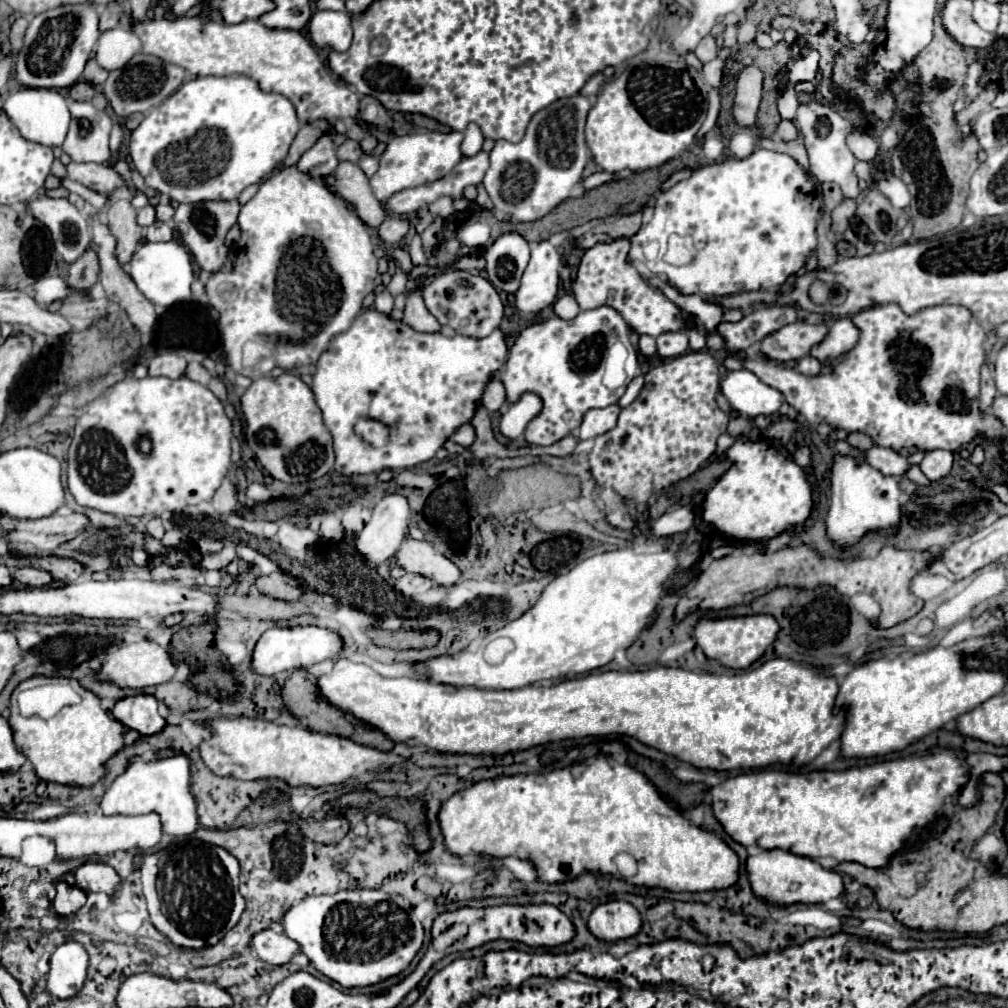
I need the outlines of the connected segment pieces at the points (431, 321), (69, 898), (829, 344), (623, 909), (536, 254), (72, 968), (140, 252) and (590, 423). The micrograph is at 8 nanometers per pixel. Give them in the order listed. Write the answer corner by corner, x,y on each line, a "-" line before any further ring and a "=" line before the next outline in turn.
420,278
420,282
414,286
414,292
408,296
406,306
404,306
404,318
402,322
408,324
410,328
418,330
418,332
440,332
440,324
438,320
428,312
422,294
420,294
420,284
424,278
=
58,882
56,890
58,890
58,894
56,894
54,902
52,902
52,908
54,908
54,912
58,916
76,914
86,904
86,892
82,892
82,888
78,888
78,886
=
838,318
828,326
828,334
826,340
818,342
812,350
810,356
818,358
820,362
824,362
826,358
838,358
842,354
846,354
850,348
854,348
854,344
858,342
858,328
854,326
852,318
=
612,900
592,910
588,928
598,940
616,942
636,936
642,928
642,918
630,902
=
548,240
532,244
532,258
516,292
518,312
536,314
556,300
560,284
558,268
560,256
=
68,940
60,944
50,956
50,972
46,992
54,998
72,998
86,982
88,954
80,942
=
168,240
168,242
146,242
140,244
136,250
132,262
128,264
128,276
134,280
138,290
154,304
160,306
172,306
178,302
190,300
190,284
194,282
194,268
192,268
192,256
188,248
180,240
=
612,404
612,406
606,406
606,408
598,408
598,410
590,410
590,412
584,416
582,426
576,430
578,440
596,438
596,436
608,432
610,428
614,428
620,410
622,410
622,408
620,408
618,404

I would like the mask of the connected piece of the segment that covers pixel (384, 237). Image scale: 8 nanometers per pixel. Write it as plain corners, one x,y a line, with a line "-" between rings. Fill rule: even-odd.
392,216
378,226
378,236
386,246
394,246
396,242
400,242
406,232
408,232
408,222
398,216

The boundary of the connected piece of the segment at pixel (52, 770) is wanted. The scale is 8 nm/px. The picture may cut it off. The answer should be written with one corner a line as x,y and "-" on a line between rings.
30,680
22,682
12,692
12,704
10,704
10,728
14,734
14,742
18,752
22,752
36,768
36,774
46,782
56,784
68,784
68,786
96,786
106,772
106,762
124,748
124,734
126,728
114,720
102,706
98,696
94,696
90,690
82,688
78,680
68,680
70,686
80,694
82,702
76,706
62,708
62,716
54,716
50,720
42,718
24,718
18,712
16,696
20,690
30,688

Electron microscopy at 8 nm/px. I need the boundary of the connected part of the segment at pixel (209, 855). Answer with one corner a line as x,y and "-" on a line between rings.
184,838
174,840
154,854
140,854
134,860
142,874
150,920
174,946
190,950
214,946
238,924
246,906
238,890
240,866
224,848

